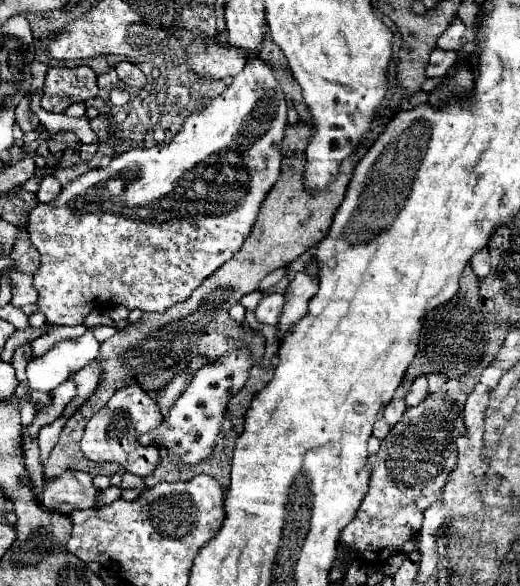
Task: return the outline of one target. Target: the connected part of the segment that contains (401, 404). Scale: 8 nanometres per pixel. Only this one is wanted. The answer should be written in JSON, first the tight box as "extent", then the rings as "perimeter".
{"extent":[385,398,405,426],"perimeter":[[[395,398],[395,400],[391,400],[387,406],[385,406],[385,420],[387,420],[387,424],[389,426],[395,426],[395,422],[399,422],[399,418],[403,416],[403,412],[405,412],[405,400],[403,398]]]}

